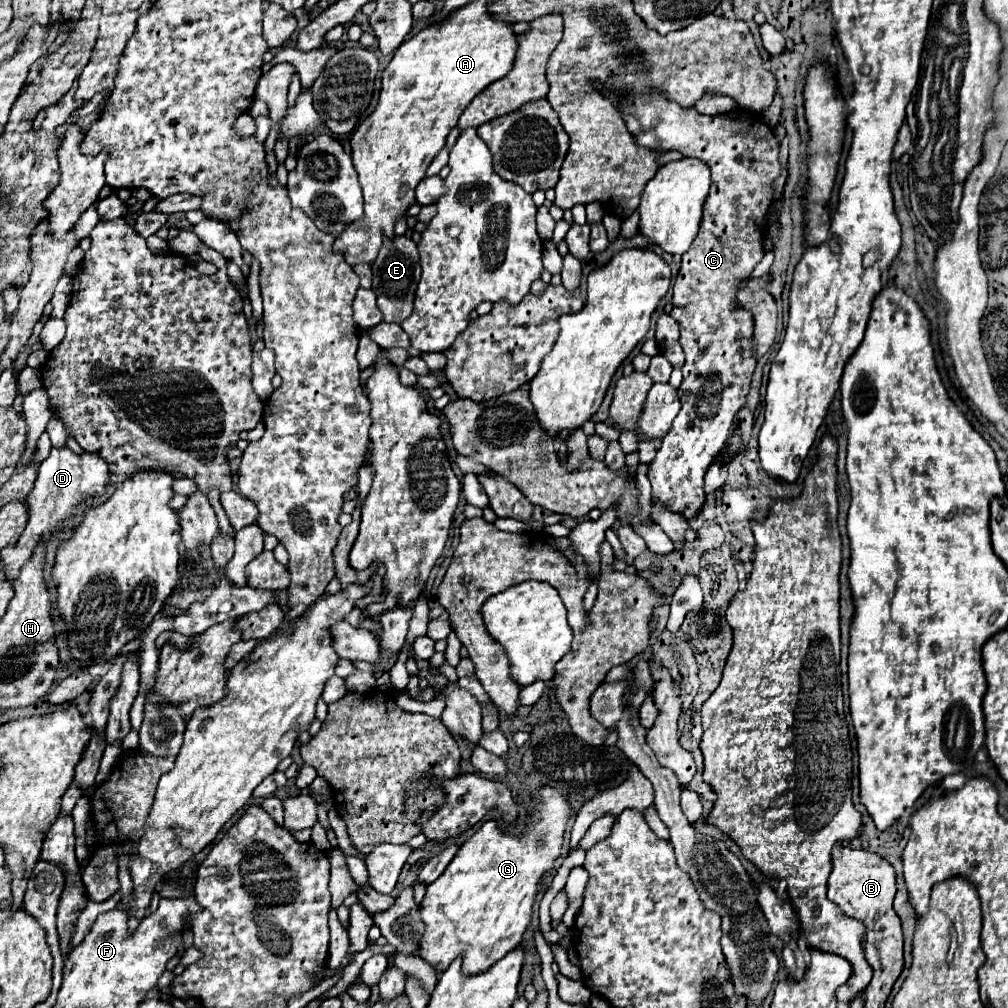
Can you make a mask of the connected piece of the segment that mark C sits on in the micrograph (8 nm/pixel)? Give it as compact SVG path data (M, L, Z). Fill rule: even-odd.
M652 89L620 101L620 113L624 113L624 123L638 145L656 153L680 151L684 157L696 157L704 161L712 171L712 185L704 201L700 231L690 249L682 255L682 267L674 283L674 309L670 311L670 315L680 323L680 345L686 355L686 363L682 367L684 381L680 385L682 409L676 415L668 435L662 439L662 447L648 467L652 499L660 501L668 511L692 519L700 513L704 505L706 495L702 479L716 459L716 453L720 453L724 441L730 437L734 417L746 403L752 373L756 367L756 359L752 357L752 313L736 307L736 293L750 277L756 263L764 257L762 241L766 235L766 213L772 205L772 181L782 171L782 165L778 161L780 145L772 135L772 129L762 121L762 117L756 117L752 113L726 113L712 117L698 115L694 107L684 109L678 103L666 99L660 91Z

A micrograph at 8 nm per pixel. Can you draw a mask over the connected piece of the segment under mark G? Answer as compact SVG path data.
M544 787L544 789L540 789L538 797L534 799L534 811L532 811L530 817L528 817L528 827L526 827L524 835L514 837L514 835L502 833L502 831L498 829L496 821L486 821L486 823L458 849L456 857L454 857L452 863L446 867L446 871L444 871L434 883L430 883L430 885L426 887L426 895L424 895L422 909L420 909L420 915L422 915L422 921L424 921L426 929L424 929L424 935L422 935L422 939L420 939L418 955L420 955L426 963L430 963L434 969L438 969L438 971L446 971L448 965L450 965L456 957L462 957L462 959L466 959L466 969L462 969L464 975L478 975L478 973L488 971L488 969L490 969L496 961L500 961L506 953L510 953L512 949L516 949L516 947L520 945L520 941L522 941L522 933L526 931L526 927L528 927L528 923L530 923L530 919L532 919L532 905L534 905L534 899L536 899L536 893L538 893L538 883L540 883L542 875L544 875L548 869L552 869L556 857L560 855L560 849L562 849L562 835L564 835L564 829L566 829L566 823L568 823L570 813L572 813L572 807L570 807L570 803L560 795L560 791Z

